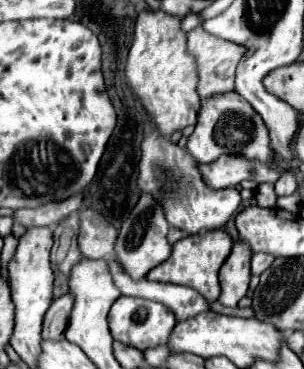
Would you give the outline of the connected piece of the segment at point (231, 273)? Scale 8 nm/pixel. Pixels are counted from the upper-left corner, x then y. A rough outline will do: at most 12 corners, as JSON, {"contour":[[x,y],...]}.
{"contour":[[236,241],[220,269],[218,301],[234,309],[250,283],[248,245]]}

